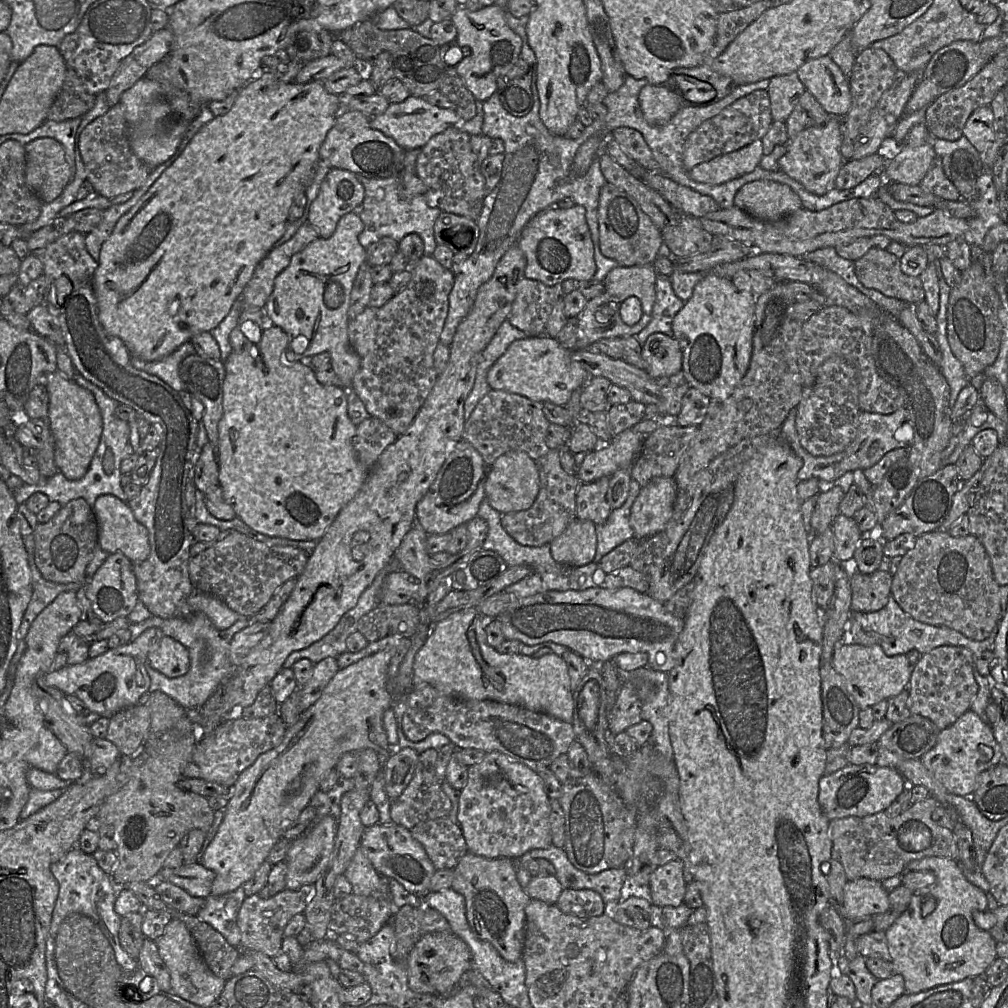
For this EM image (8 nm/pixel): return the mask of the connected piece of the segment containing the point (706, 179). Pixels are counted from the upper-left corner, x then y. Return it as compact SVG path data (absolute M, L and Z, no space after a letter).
M759 139L739 150L696 165L689 171L689 176L701 183L723 184L751 173L760 164L762 157L763 144Z

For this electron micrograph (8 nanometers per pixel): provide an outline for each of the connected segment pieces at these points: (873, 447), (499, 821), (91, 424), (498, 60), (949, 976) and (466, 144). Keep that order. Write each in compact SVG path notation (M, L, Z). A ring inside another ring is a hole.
M906 407L900 408L888 415L861 412L855 438L846 449L831 456L813 456L801 446L796 430L796 409L789 412L781 427L781 438L803 461L803 466L797 474L798 481L817 478L823 485L831 485L830 483L843 476L846 472L853 472L855 470L863 471L874 466L889 451L897 448L908 449L912 443L913 435L910 415Z
M498 751L486 753L481 762L468 767L457 814L468 851L479 856L519 859L529 850L553 845L550 802L541 777Z
M60 371L46 374L43 384L49 396L47 421L54 438L55 463L68 480L79 480L87 473L103 431L100 409L94 395Z
M496 4L482 7L471 12L464 6L459 6L452 21L457 29L457 44L464 52L464 58L455 67L457 74L462 78L467 89L473 94L477 101L486 101L498 89L498 80L516 64L521 56L522 39L507 25L505 19L506 11Z
M924 857L913 860L906 866L906 871L932 871L936 880L933 885L914 893L906 910L885 931L888 946L891 950L891 962L894 972L902 975L905 983L905 994L917 994L940 985L951 984L968 977L982 976L985 970L998 957L995 939L988 931L980 929L974 922L974 911L988 910L986 894L970 883L962 873L957 861L942 857ZM926 897L936 900L935 909L927 916L922 916L921 905Z
M449 127L432 137L422 148L416 161L416 174L427 188L426 202L442 212L479 219L487 194L481 162L471 149L471 136L456 127Z

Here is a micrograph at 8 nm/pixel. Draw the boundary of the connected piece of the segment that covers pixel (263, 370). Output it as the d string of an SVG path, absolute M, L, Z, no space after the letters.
M271 325L263 330L260 341L250 350L241 353L232 351L224 361L226 374L223 384L223 415L218 424L219 438L216 446L219 485L224 500L233 507L236 516L253 530L271 537L318 541L341 509L358 493L369 470L359 462L353 447L357 427L348 415L347 390L339 386L320 384L315 377L315 370L306 362L288 361L285 357L287 345L287 333L282 328Z

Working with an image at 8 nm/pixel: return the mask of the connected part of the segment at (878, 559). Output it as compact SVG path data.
M879 524L872 532L863 537L853 556L860 573L869 575L880 569L884 558L884 543Z

